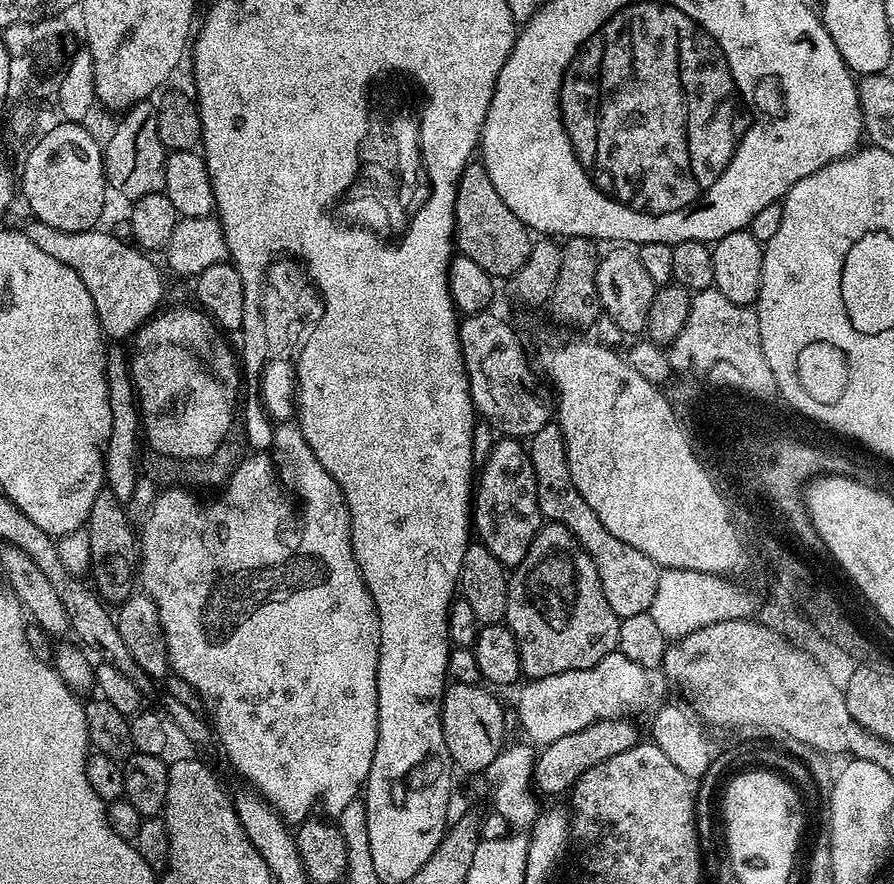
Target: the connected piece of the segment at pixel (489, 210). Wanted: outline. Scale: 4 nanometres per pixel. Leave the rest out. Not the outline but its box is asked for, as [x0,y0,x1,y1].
[454,162,534,278]

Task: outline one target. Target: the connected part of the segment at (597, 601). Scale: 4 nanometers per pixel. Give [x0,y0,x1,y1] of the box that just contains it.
[504,523,621,680]

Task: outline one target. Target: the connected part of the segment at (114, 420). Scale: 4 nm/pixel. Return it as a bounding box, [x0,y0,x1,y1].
[104,345,142,504]

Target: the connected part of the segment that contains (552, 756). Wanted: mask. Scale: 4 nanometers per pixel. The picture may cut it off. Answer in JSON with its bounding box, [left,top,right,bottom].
[532,718,638,797]

